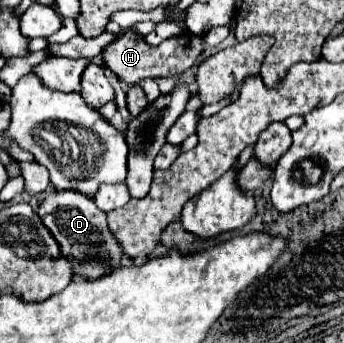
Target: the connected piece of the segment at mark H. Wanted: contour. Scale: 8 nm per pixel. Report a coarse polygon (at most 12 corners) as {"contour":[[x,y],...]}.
{"contour":[[129,28],[103,50],[127,84],[185,72],[203,52],[183,32],[159,46]]}

